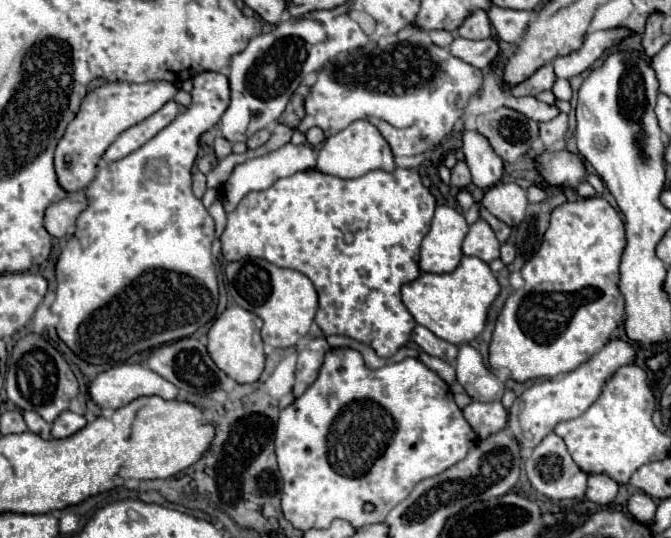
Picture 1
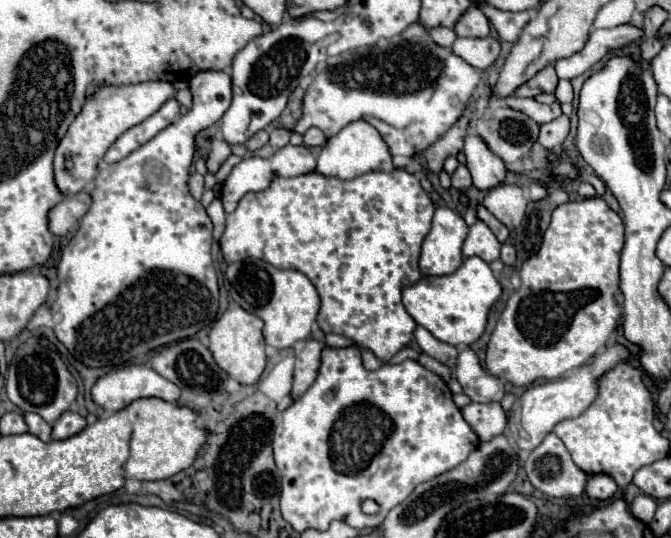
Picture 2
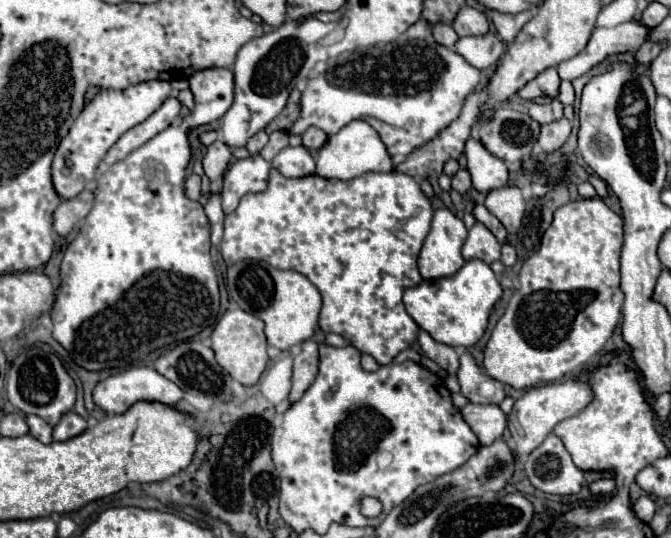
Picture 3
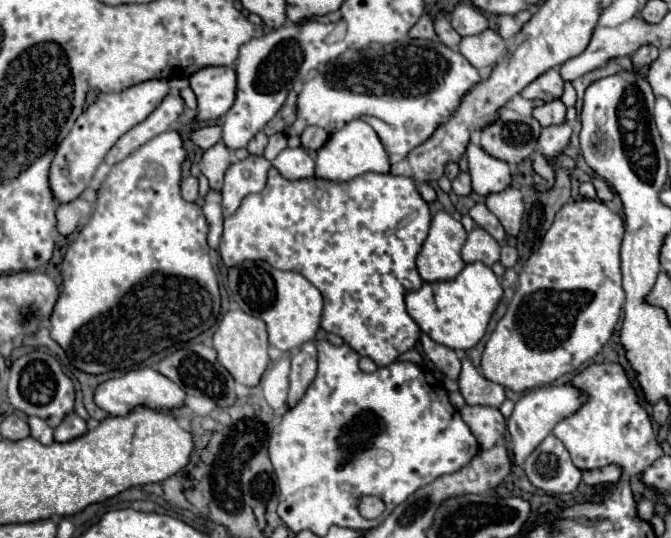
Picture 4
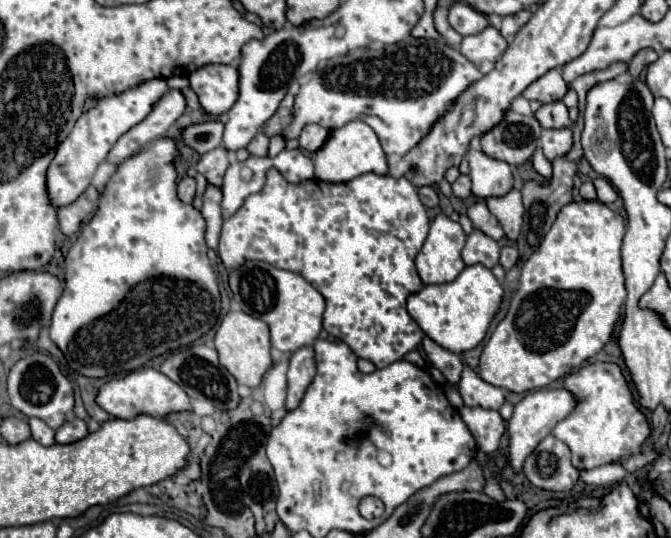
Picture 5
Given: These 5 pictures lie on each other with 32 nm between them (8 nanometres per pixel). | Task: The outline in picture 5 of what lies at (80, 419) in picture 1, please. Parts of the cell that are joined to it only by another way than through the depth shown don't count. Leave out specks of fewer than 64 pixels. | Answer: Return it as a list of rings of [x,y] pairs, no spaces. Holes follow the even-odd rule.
[[[72,418],[68,422],[64,422],[58,430],[56,430],[56,442],[58,444],[72,444],[78,442],[82,438],[86,438],[90,432],[86,428],[86,422],[80,418]]]

